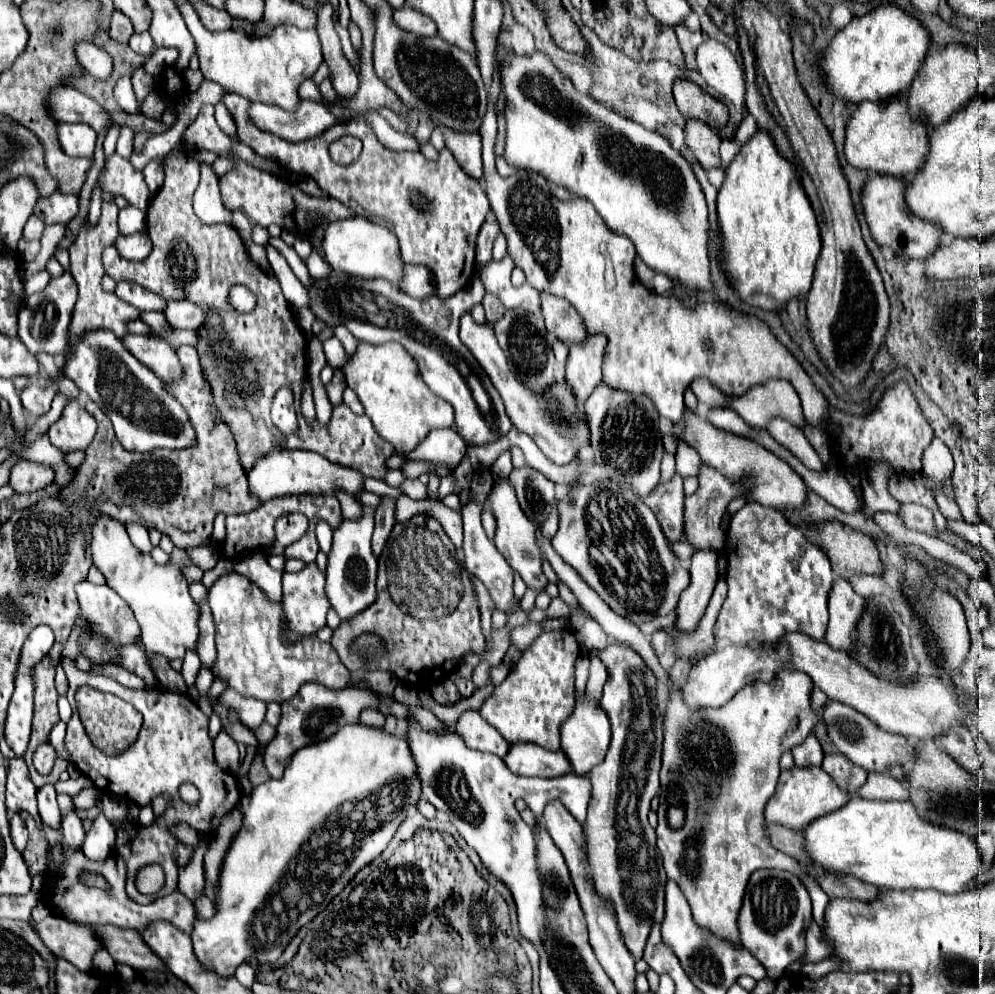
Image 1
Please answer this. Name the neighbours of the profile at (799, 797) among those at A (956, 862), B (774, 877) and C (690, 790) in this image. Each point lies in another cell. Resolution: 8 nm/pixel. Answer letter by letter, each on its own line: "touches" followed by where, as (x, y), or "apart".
A: touches (824, 815)
B: apart
C: touches (770, 797)

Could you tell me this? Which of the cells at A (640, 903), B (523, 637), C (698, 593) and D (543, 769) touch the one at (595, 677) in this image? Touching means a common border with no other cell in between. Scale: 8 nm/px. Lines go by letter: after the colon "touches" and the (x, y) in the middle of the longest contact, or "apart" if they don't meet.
A: touches (607, 674)
B: apart
C: apart
D: apart

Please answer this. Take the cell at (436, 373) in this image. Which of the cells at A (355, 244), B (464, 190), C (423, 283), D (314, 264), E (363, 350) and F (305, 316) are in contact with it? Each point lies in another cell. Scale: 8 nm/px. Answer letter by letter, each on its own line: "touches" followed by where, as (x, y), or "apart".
A: touches (367, 278)
B: touches (454, 292)
C: touches (413, 295)
D: touches (324, 277)
E: touches (419, 370)
F: touches (312, 312)

